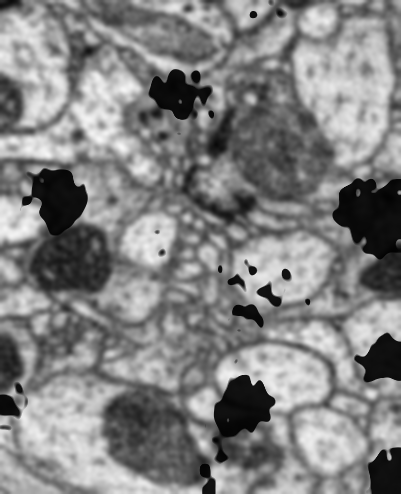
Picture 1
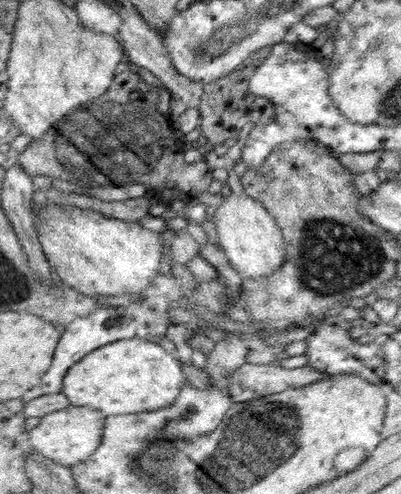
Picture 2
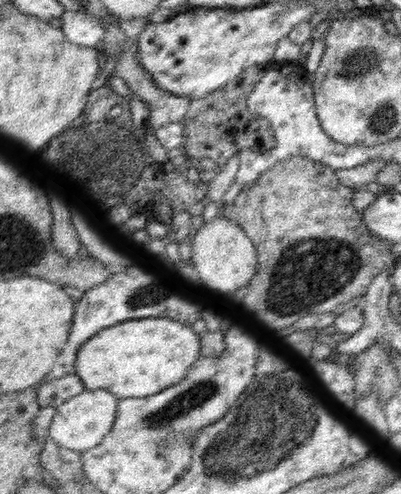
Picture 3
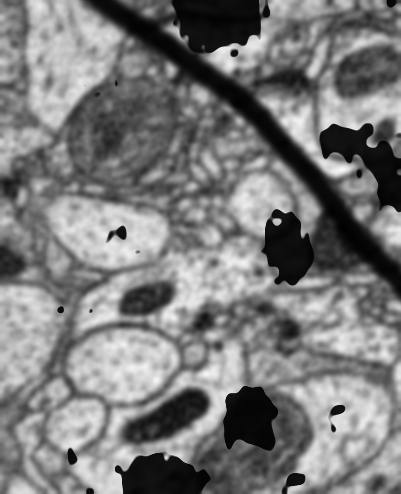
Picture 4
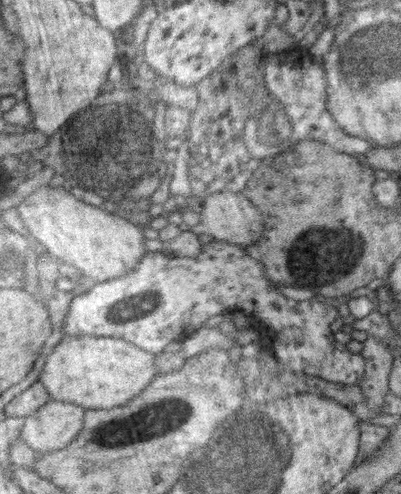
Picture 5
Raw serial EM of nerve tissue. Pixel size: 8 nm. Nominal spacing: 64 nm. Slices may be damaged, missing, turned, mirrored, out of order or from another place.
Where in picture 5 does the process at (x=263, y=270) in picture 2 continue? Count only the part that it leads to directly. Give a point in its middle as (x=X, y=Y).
(x=230, y=217)

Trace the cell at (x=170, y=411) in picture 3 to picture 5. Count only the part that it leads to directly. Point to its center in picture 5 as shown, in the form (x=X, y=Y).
(x=128, y=454)

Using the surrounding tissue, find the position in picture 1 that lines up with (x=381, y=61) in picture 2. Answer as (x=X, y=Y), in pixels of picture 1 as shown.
(x=22, y=71)

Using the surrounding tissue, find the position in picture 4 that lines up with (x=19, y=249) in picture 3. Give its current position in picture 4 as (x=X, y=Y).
(x=10, y=262)

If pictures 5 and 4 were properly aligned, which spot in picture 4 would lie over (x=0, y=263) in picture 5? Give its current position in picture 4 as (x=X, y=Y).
(x=9, y=259)

